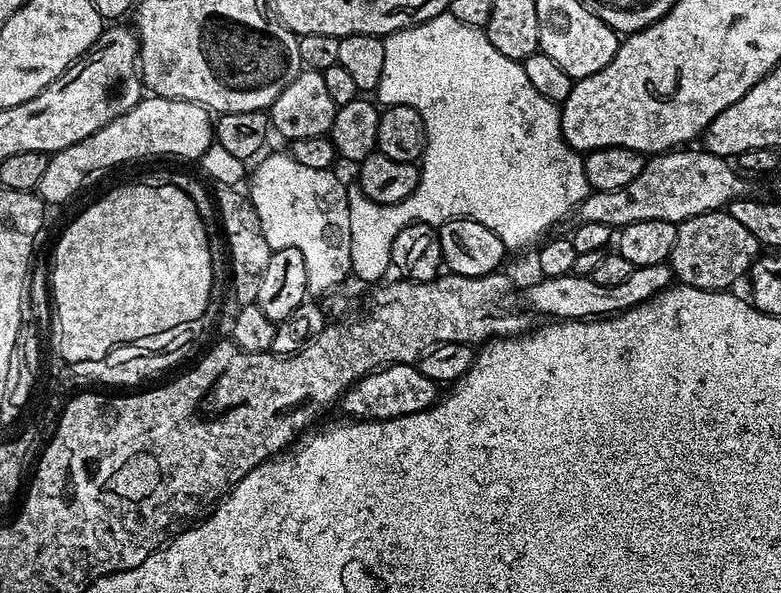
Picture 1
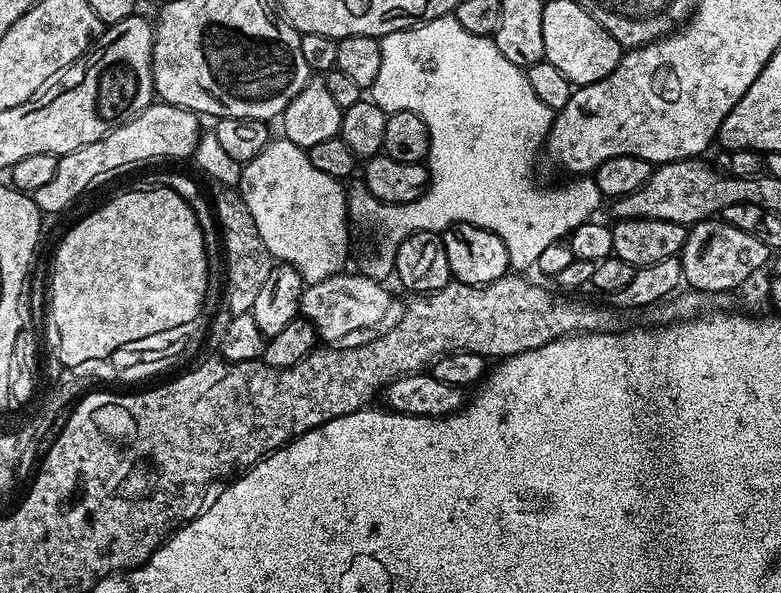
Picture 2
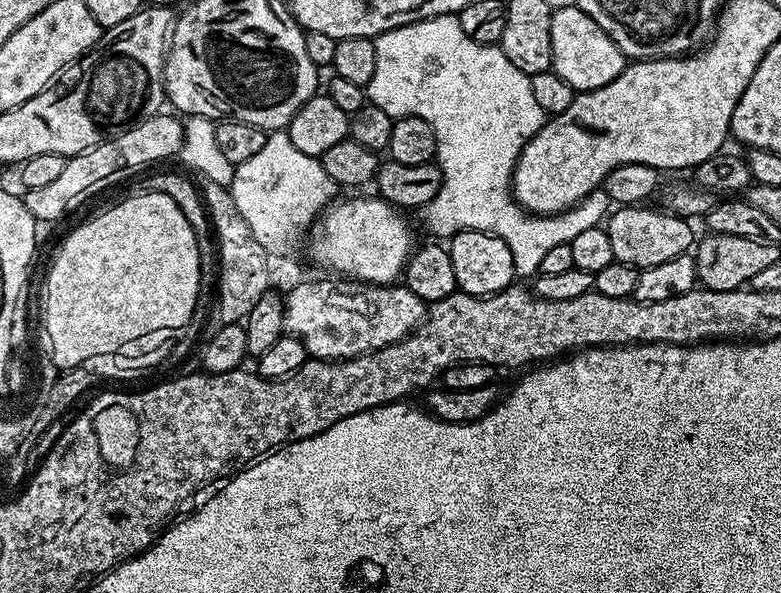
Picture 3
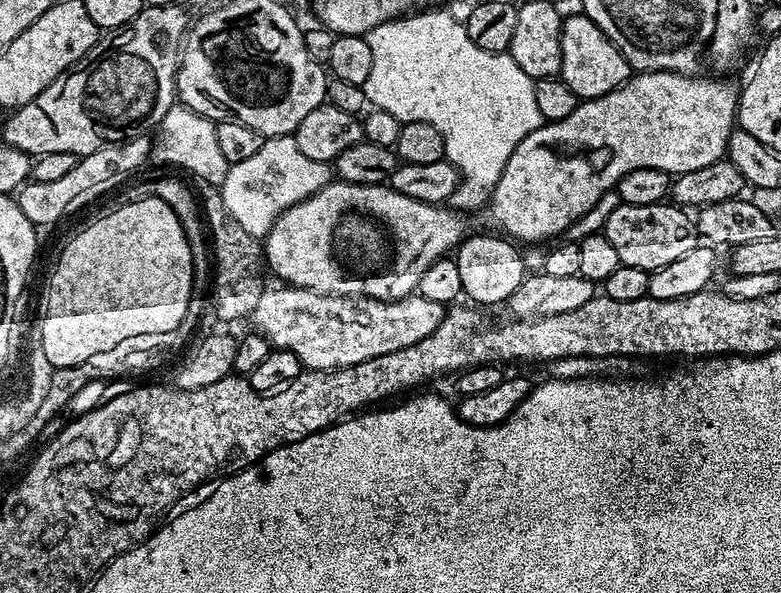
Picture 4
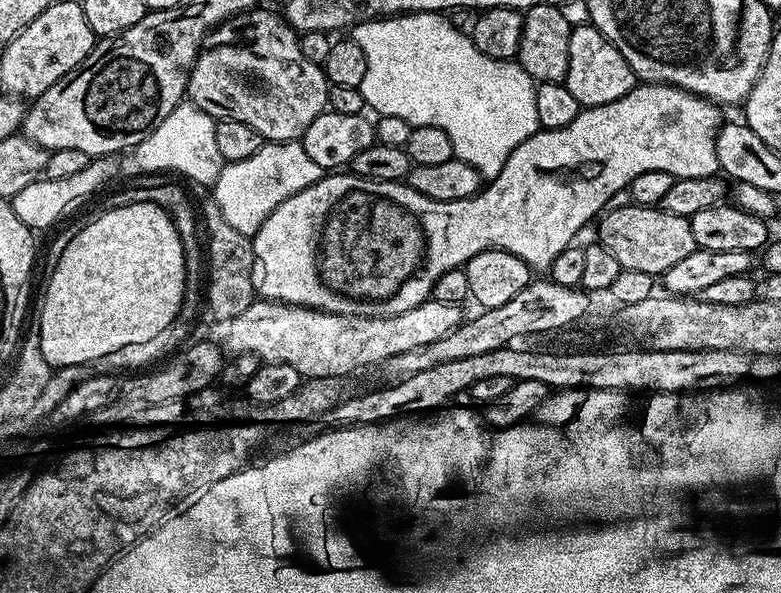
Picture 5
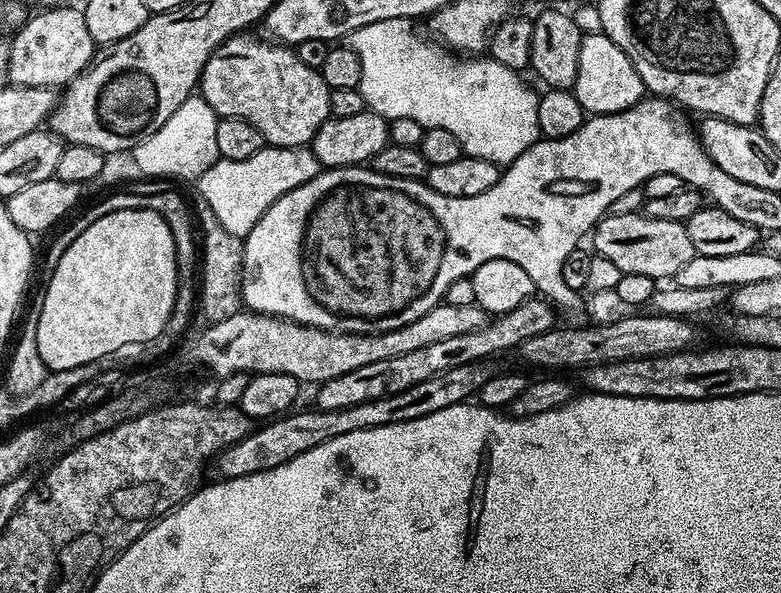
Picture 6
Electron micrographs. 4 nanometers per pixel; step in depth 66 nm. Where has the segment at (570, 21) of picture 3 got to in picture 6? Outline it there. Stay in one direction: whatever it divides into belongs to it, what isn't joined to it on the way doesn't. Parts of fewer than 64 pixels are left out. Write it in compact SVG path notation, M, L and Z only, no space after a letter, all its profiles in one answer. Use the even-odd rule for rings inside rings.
M603 32L581 35L574 91L585 113L594 116L625 112L627 108L634 106L646 96L642 78L638 70L634 70L630 58L626 58L624 51Z

